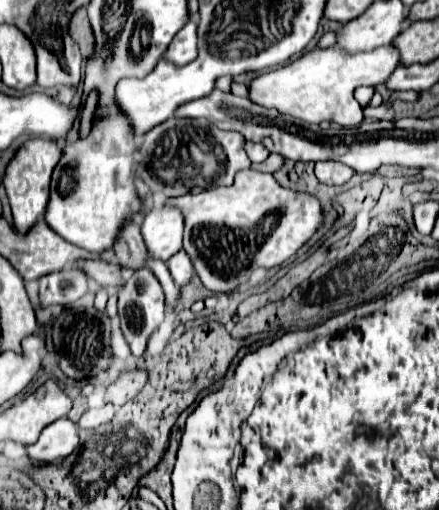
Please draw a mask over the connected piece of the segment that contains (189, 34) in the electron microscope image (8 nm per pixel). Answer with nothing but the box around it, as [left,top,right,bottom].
[165,20,197,64]

